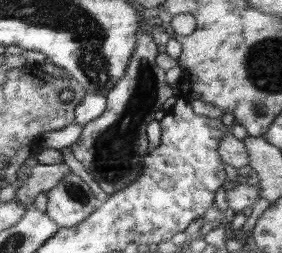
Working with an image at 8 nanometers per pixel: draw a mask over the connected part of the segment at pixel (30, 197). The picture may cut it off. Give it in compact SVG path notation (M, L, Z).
M32 161L31 175L16 190L16 199L26 203L26 207L34 207L34 199L40 192L52 189L66 174L70 173L68 165L44 165Z

